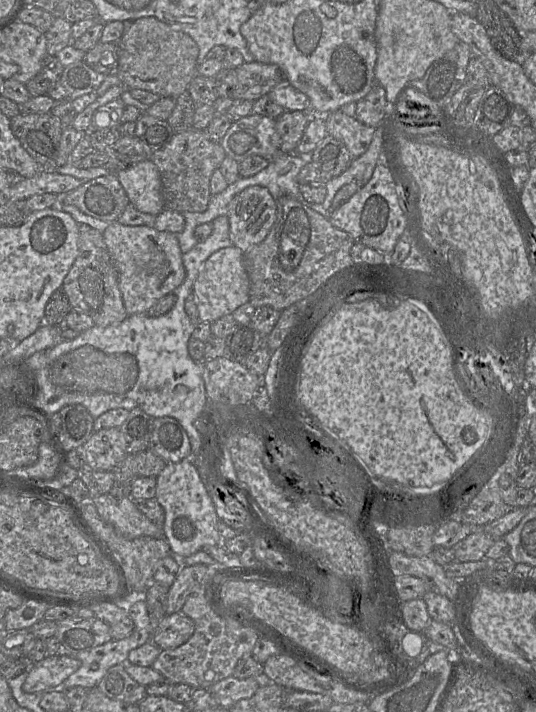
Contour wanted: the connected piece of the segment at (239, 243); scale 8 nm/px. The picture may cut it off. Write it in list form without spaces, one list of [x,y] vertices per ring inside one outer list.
[[[249,186],[232,198],[226,216],[233,246],[245,252],[268,235],[276,220],[276,201],[267,188]]]

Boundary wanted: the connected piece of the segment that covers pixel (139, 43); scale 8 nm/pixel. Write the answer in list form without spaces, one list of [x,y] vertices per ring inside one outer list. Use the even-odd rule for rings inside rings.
[[[143,17],[132,22],[117,43],[116,74],[127,89],[141,89],[161,97],[176,98],[197,74],[199,48],[186,33],[173,29],[155,17]]]

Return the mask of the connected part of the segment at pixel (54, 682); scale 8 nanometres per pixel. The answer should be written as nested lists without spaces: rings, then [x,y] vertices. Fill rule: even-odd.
[[[47,655],[31,663],[22,689],[26,693],[44,693],[62,688],[64,681],[81,666],[81,661],[69,655]]]

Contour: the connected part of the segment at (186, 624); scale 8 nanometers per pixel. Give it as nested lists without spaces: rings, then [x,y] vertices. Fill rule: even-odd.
[[[182,612],[169,614],[161,620],[151,641],[160,649],[174,649],[184,644],[194,630],[195,623],[187,615]]]

